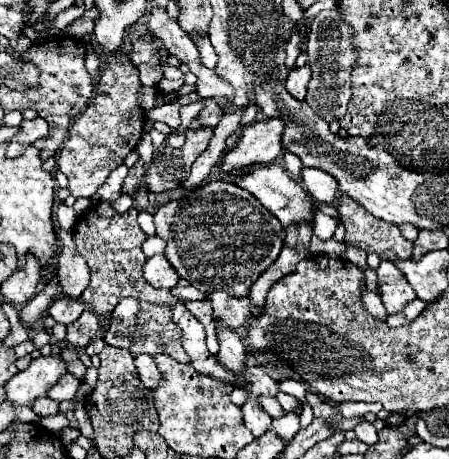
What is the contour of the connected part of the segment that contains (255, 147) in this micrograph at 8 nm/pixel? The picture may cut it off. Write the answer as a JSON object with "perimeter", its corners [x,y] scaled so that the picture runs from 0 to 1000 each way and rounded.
{"perimeter":[[[628,259],[570,264],[543,277],[530,316],[490,346],[490,368],[499,377],[521,377],[539,364],[606,355],[628,329],[628,285]]]}

